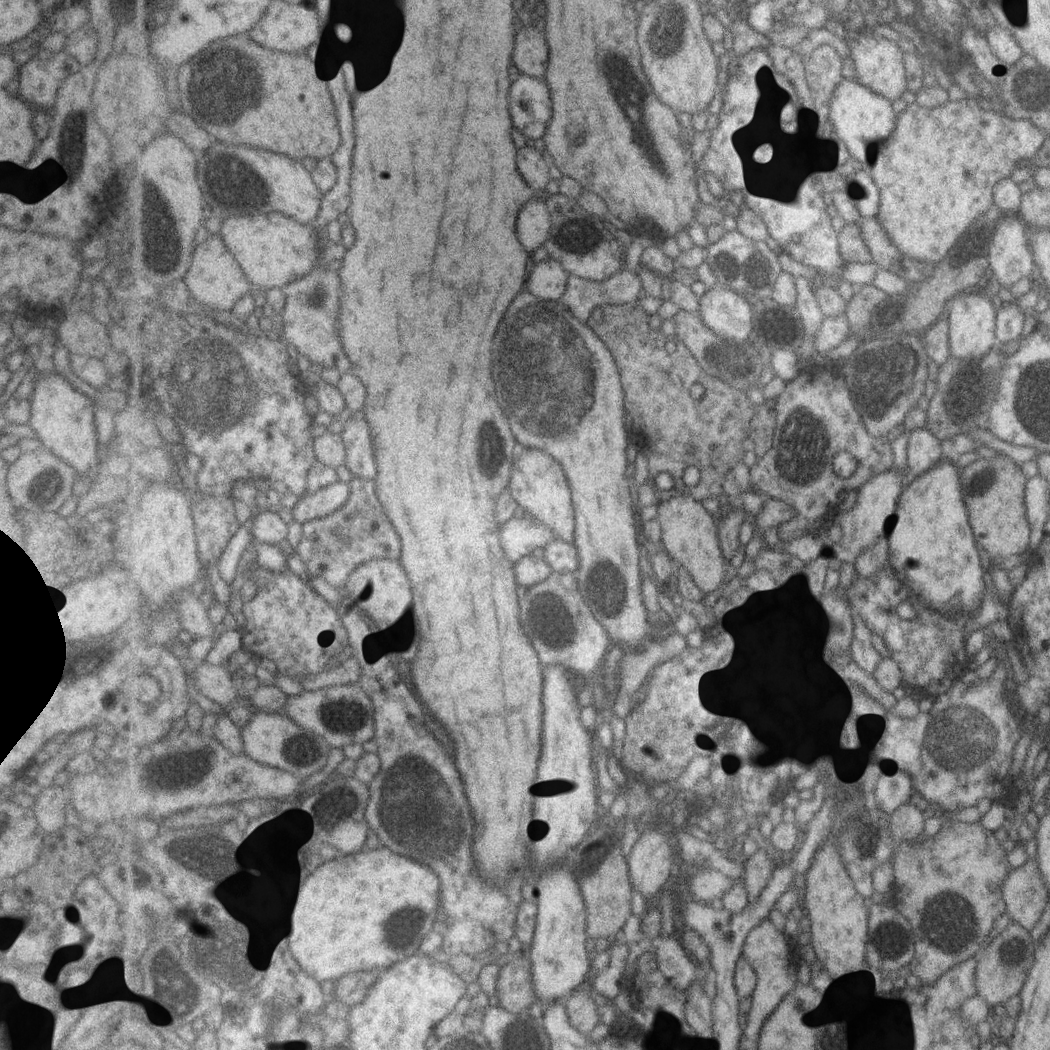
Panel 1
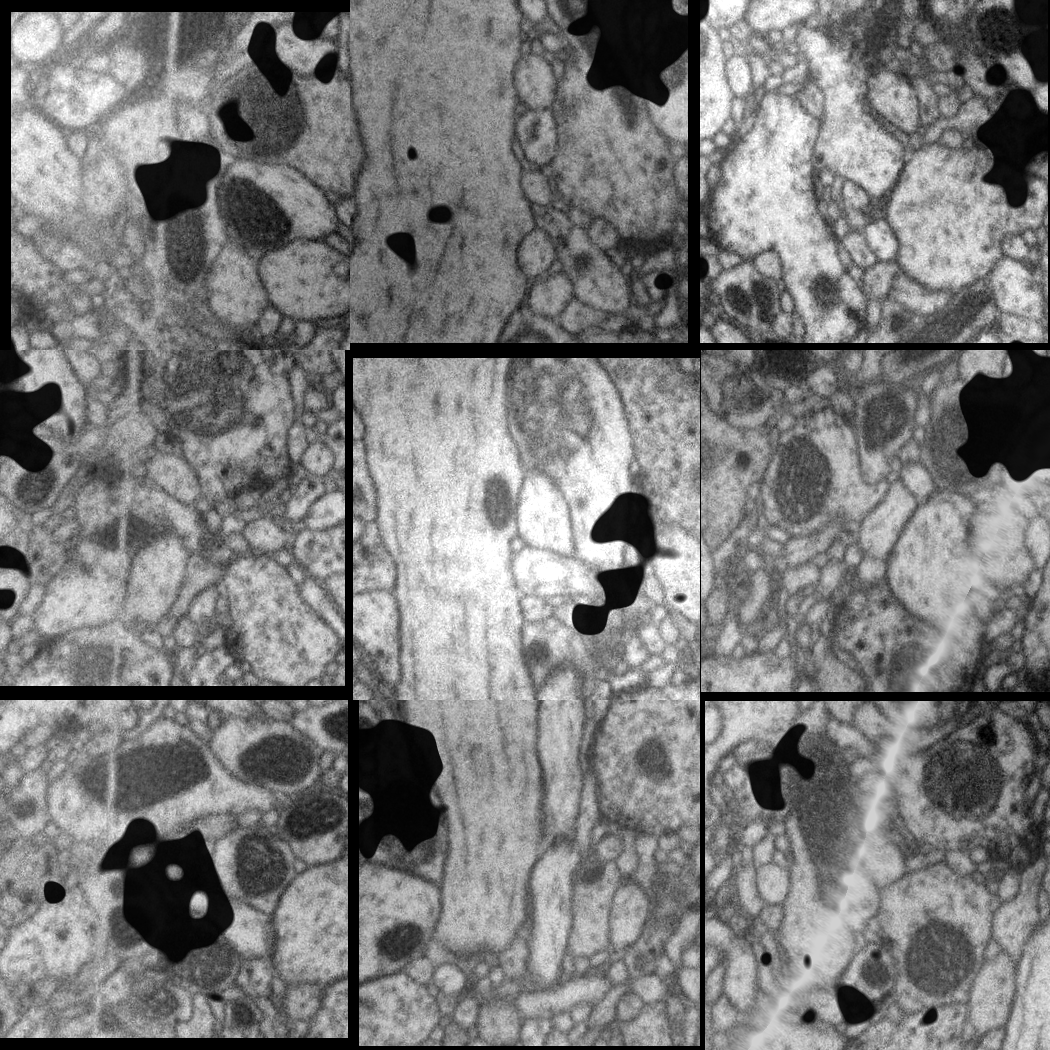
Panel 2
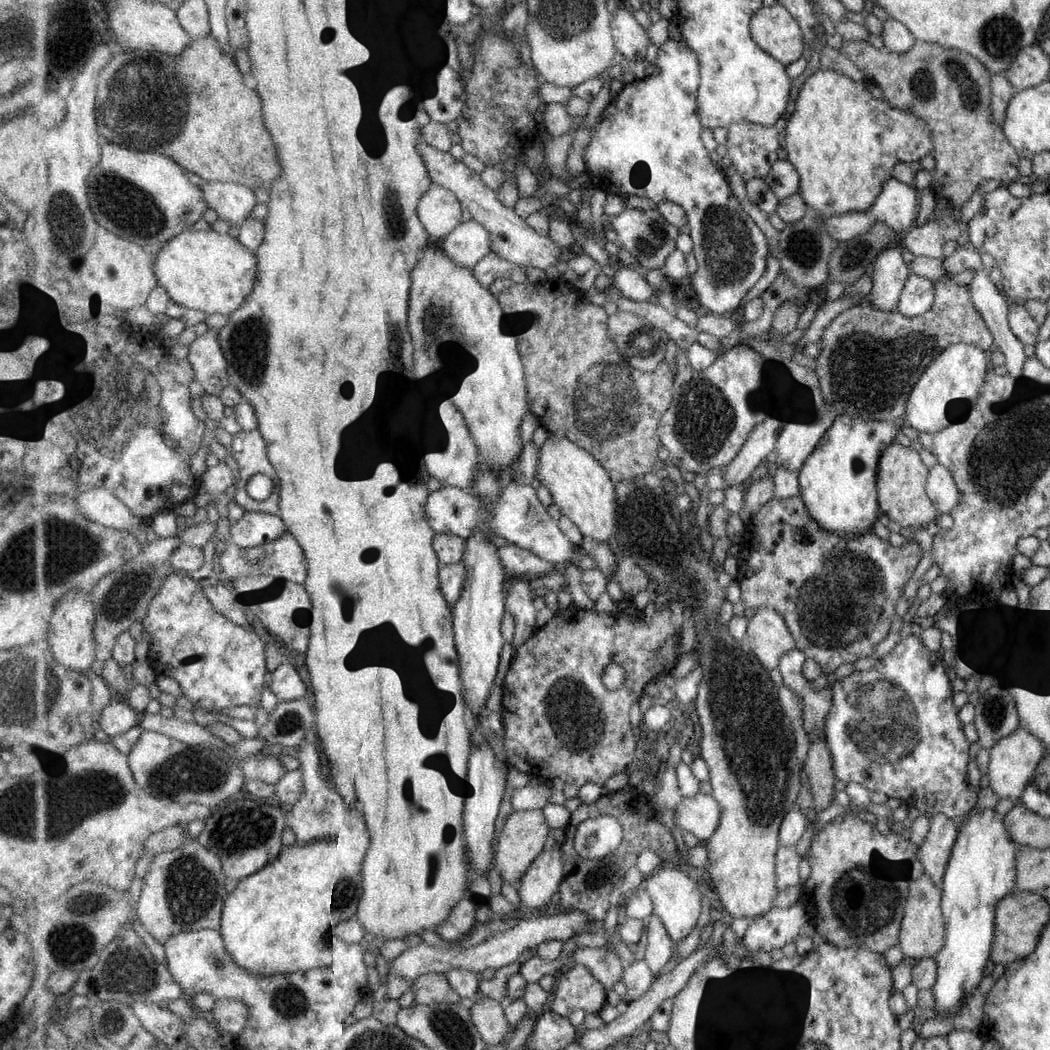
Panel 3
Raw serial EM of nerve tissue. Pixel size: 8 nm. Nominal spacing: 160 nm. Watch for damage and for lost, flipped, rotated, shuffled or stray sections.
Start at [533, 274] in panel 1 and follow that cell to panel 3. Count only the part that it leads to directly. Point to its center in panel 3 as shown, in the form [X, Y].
[470, 242]

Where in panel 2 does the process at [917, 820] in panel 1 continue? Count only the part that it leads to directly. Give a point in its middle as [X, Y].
[887, 867]

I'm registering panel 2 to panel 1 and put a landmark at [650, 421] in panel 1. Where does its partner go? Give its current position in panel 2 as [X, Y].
[653, 470]

